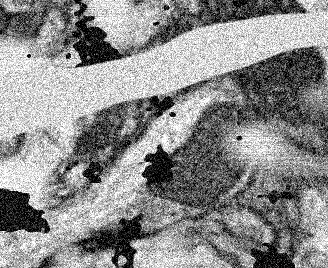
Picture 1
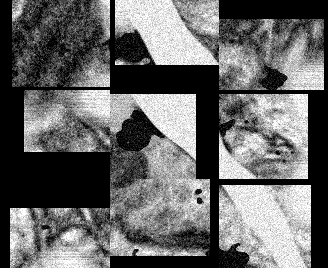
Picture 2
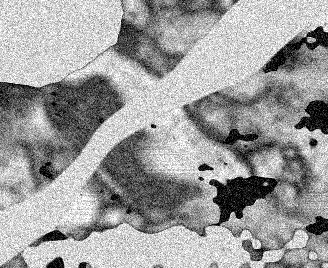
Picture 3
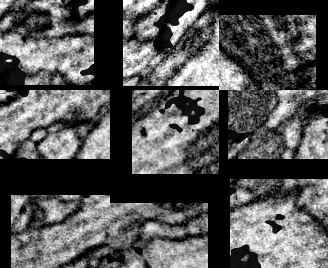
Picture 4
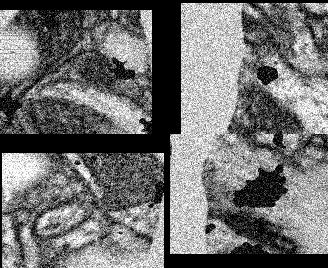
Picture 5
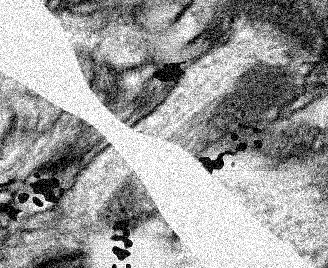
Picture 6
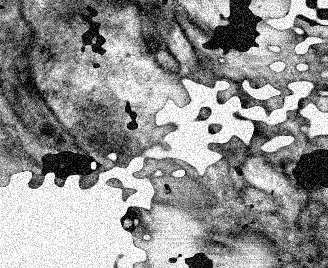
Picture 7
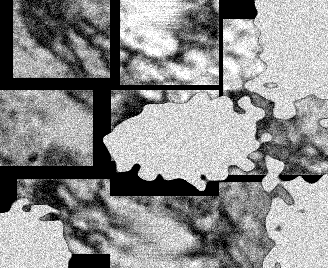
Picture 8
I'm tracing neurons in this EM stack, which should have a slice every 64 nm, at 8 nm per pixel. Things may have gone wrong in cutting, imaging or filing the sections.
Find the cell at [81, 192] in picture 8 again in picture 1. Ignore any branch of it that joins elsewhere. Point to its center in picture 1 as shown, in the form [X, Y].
[49, 42]

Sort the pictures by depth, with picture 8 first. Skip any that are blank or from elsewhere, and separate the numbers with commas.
8, 7, 6, 4, 3, 2, 1, 5

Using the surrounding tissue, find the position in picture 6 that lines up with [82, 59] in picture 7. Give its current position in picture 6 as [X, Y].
[278, 44]

